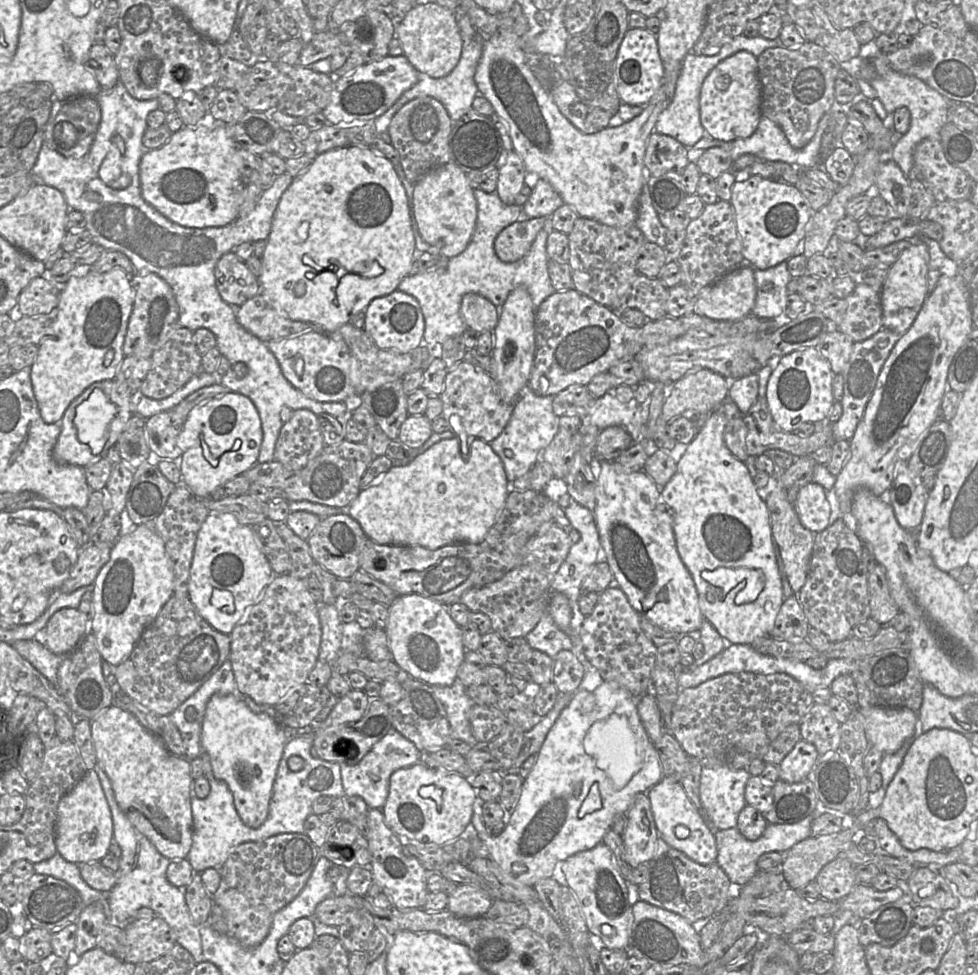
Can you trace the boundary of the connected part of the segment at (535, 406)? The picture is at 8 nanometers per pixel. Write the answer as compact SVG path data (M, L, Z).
M526 389L513 404L512 416L507 426L496 439L489 443L502 460L510 488L517 478L529 473L559 431L559 418L553 413L552 400L553 397L538 396L530 389Z

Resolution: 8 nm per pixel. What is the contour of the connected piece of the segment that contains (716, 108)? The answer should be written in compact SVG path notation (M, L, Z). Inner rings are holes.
M739 51L718 63L705 78L700 93L700 121L706 133L721 141L751 136L761 118L757 58Z

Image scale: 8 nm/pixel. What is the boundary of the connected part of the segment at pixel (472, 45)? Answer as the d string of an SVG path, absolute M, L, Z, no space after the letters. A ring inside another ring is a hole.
M478 33L470 42L465 42L462 48L460 60L450 74L442 78L432 78L425 73L418 73L418 82L410 90L406 91L393 106L384 114L374 120L377 135L388 131L389 124L395 113L407 102L420 96L429 96L440 101L448 112L452 122L455 123L468 109L472 107L474 98L479 93L475 82L475 72L481 59L483 41L485 39Z

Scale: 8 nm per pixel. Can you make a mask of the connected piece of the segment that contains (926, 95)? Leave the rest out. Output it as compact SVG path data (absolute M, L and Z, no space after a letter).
M862 61L862 63L861 63L861 78L863 78L867 82L869 82L870 85L872 86L872 88L876 91L877 97L881 101L881 103L883 104L887 113L894 114L895 110L898 108L901 108L901 107L906 107L910 112L911 119L910 119L910 127L909 127L908 131L904 135L895 137L894 145L892 146L891 151L888 154L888 156L886 156L889 159L893 160L899 166L899 168L901 169L901 171L905 175L908 175L911 168L914 165L913 153L914 153L916 146L925 139L940 140L940 131L941 131L942 127L948 122L948 110L949 110L950 105L960 105L960 104L952 104L949 100L947 100L945 97L943 97L941 94L939 94L936 90L934 90L933 88L931 88L930 86L928 86L927 84L925 84L923 81L919 80L916 77L901 74L899 72L892 70L891 68L890 68L890 71L887 71L886 73L878 74L870 61Z

